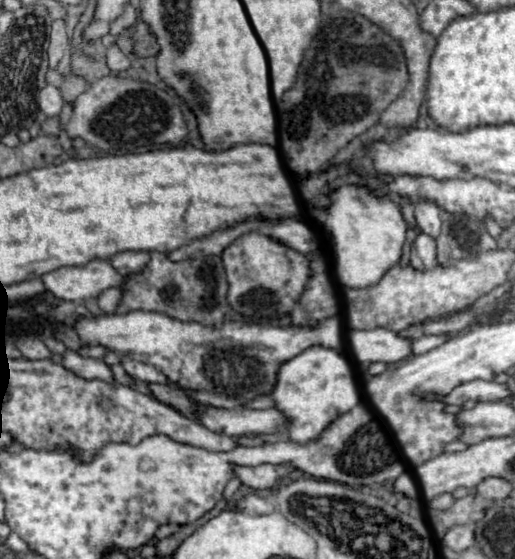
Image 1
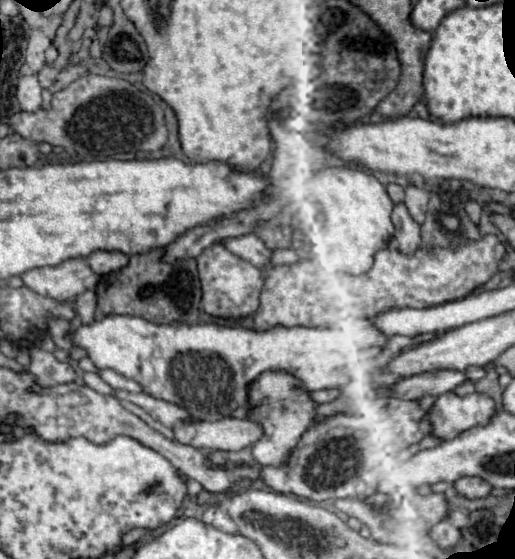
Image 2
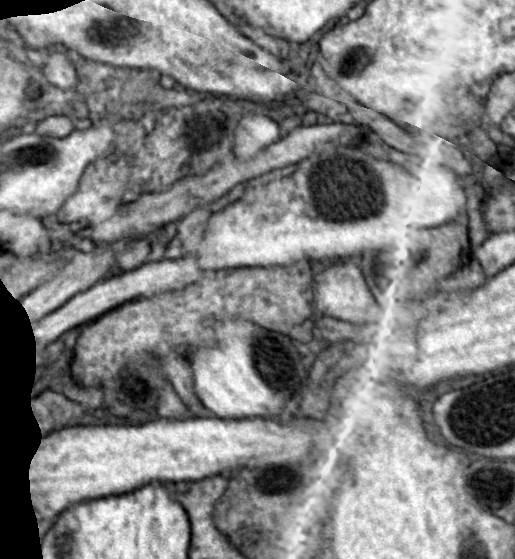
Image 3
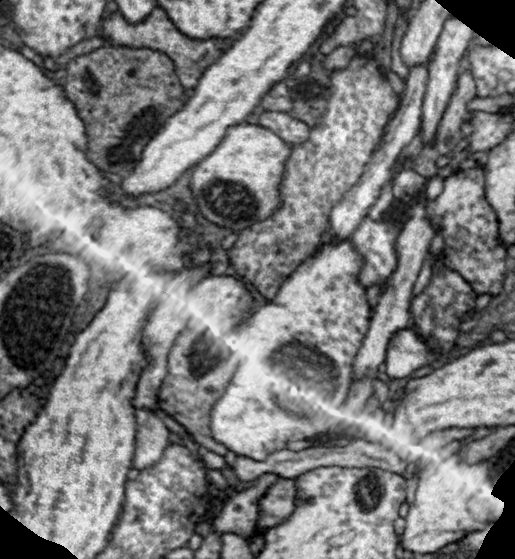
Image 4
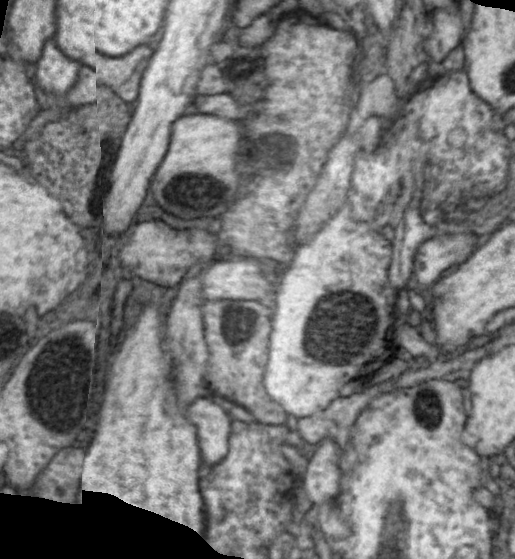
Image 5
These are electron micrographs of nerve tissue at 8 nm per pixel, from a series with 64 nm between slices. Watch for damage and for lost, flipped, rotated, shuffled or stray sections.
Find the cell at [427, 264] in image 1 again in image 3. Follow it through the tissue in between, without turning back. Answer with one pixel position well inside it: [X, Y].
[176, 372]

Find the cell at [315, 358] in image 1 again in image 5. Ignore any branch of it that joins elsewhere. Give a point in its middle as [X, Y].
[441, 252]

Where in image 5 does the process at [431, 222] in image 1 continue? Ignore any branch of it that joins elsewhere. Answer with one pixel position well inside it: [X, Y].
[210, 82]

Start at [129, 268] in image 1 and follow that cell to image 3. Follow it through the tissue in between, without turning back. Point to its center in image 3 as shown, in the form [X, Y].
[465, 279]

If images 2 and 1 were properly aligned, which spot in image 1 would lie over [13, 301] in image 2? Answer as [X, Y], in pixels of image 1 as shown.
[38, 301]

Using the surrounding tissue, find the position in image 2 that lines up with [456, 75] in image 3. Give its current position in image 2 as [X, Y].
[50, 442]

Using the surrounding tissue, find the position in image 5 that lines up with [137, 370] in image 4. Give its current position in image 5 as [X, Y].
[181, 364]

